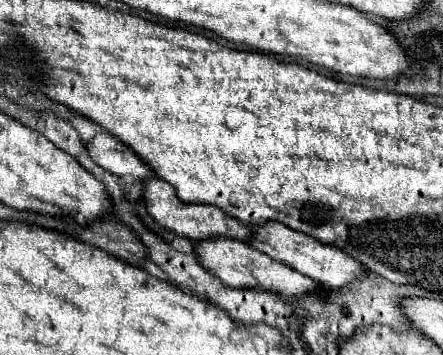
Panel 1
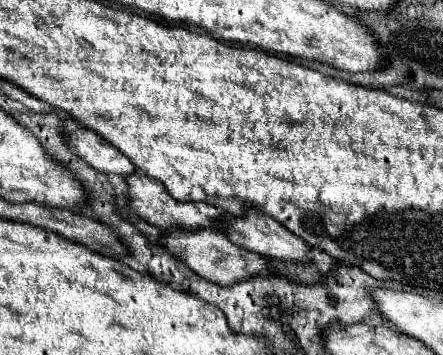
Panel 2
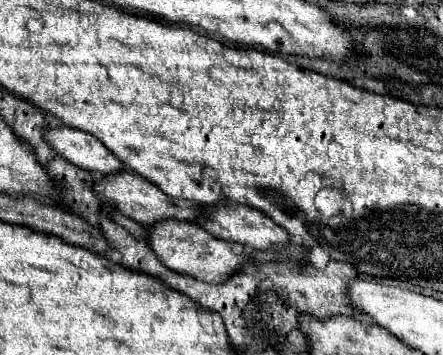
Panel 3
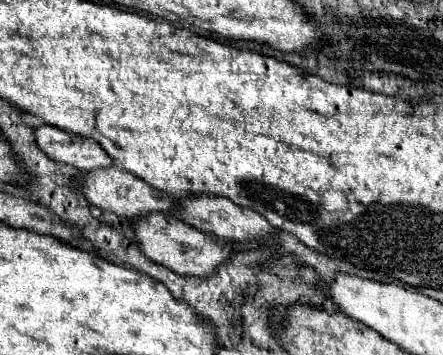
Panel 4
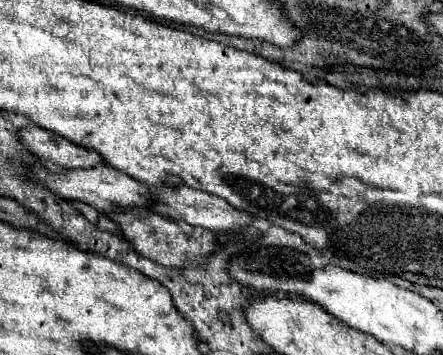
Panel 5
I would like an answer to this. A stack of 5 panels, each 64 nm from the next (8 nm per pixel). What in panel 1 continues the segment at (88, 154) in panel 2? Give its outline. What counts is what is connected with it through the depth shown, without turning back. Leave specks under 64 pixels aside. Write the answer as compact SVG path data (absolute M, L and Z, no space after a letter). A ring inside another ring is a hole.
M106 132L94 134L90 142L84 144L90 158L102 166L106 172L112 172L116 176L134 176L134 178L148 178L150 168L132 152L128 150L120 140Z

